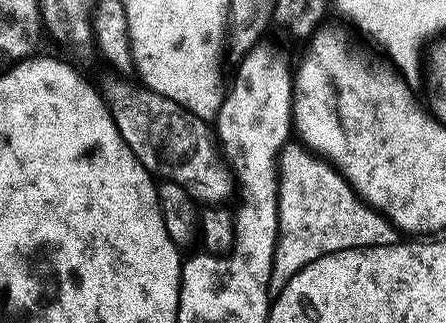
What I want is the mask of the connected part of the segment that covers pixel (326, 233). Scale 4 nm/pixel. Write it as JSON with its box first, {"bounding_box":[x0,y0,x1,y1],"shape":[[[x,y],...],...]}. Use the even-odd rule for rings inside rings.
{"bounding_box":[268,142,398,296],"shape":[[[286,142],[278,154],[277,165],[277,239],[268,281],[270,296],[280,294],[299,270],[325,254],[398,242],[396,226],[361,201],[337,170],[303,145]]]}

